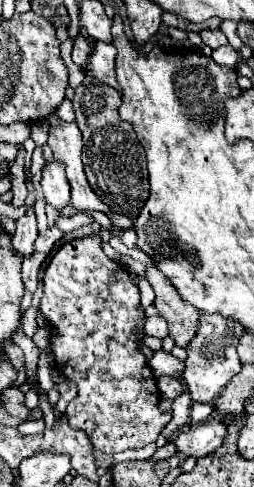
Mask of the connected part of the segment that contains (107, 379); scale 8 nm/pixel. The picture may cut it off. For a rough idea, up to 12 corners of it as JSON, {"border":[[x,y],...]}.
{"border":[[62,244],[40,312],[78,386],[68,424],[106,454],[172,420],[128,270]]}

